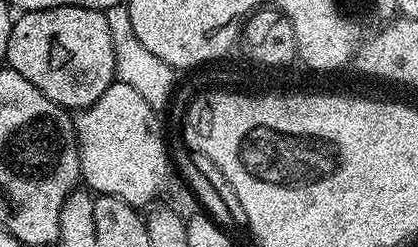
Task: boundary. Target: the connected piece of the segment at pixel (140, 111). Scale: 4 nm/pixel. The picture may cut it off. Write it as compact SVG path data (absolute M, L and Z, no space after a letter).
M118 82L111 84L93 106L74 117L82 183L92 193L116 196L140 210L154 205L155 196L161 195L167 184L169 169L169 148L163 145L159 119L160 113L154 112L137 90Z

